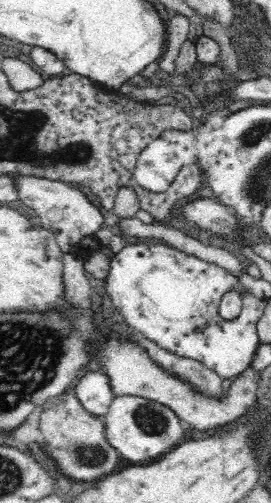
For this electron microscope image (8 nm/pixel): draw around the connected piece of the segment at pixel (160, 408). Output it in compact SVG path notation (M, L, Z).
M133 395L115 396L104 414L107 440L125 461L156 459L175 448L184 439L178 414L167 405Z

